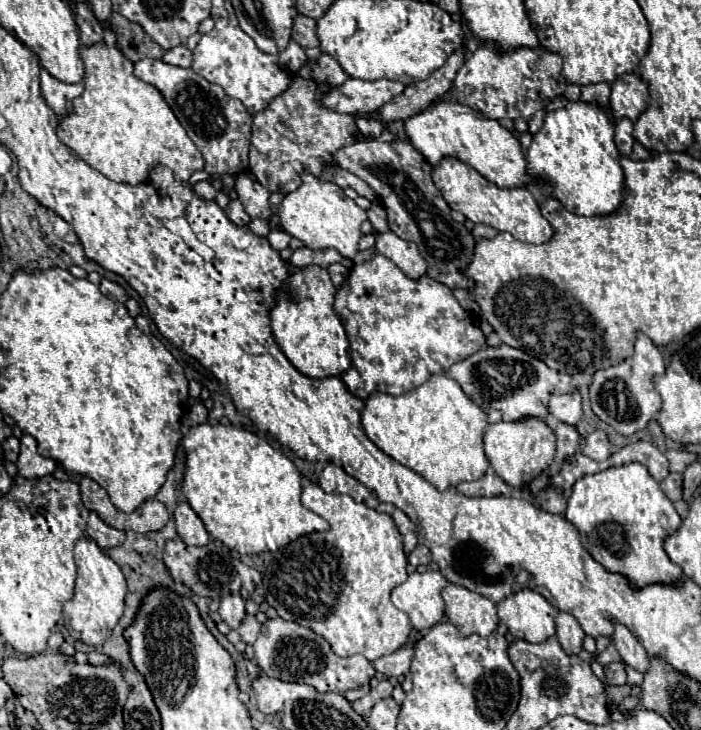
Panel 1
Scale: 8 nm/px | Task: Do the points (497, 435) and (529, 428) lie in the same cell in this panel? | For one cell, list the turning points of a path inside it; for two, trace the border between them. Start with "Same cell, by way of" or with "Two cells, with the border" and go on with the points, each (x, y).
Same cell, by way of (513, 434)

